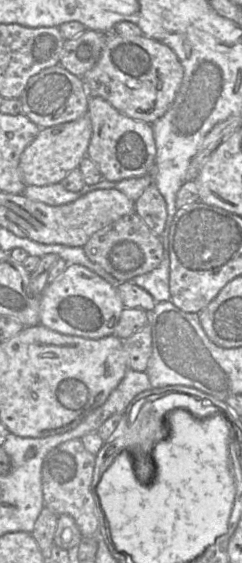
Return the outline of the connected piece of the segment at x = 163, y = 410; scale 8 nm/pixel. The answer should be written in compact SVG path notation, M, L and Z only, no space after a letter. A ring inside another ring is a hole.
M183 385L150 388L139 393L124 410L121 421L107 440L114 447L114 453L109 456L107 461L112 462L125 450L133 450L134 453L137 453L137 456L135 456L135 464L136 462L139 464L139 453L144 452L150 461L150 470L154 469L155 461L152 450L158 442L167 437L170 425L165 424L165 419L170 413L177 409L184 409L197 418L210 418L215 413L225 412L223 409L214 405L212 401L208 400L208 396L212 395L199 389Z

